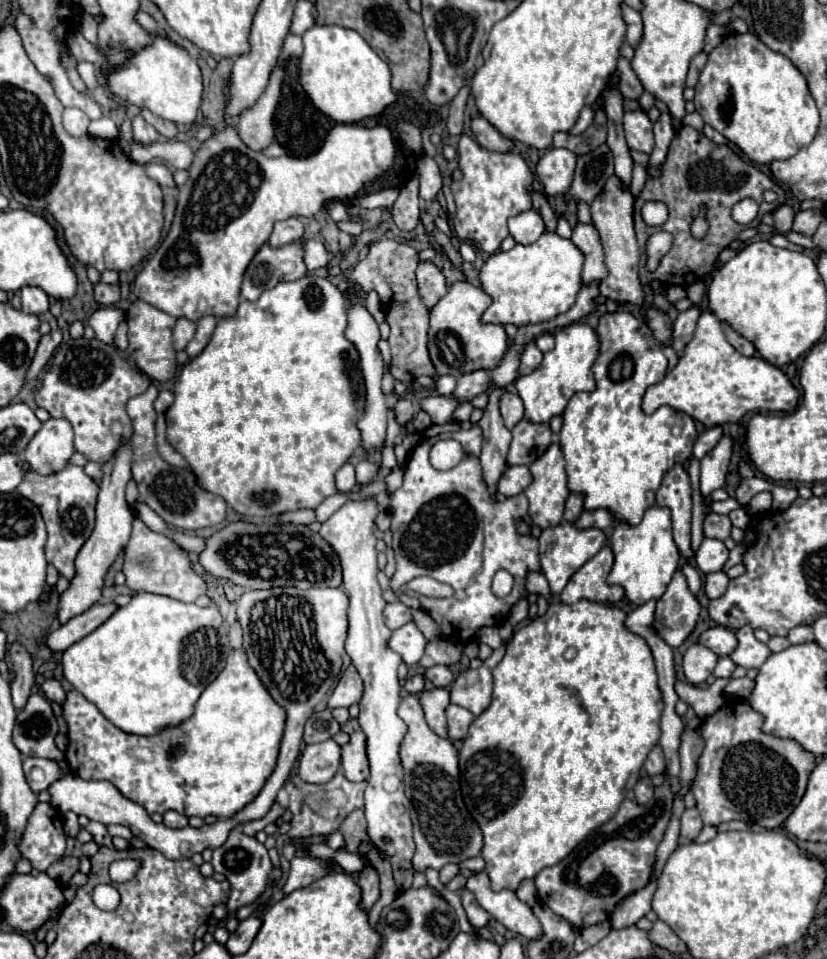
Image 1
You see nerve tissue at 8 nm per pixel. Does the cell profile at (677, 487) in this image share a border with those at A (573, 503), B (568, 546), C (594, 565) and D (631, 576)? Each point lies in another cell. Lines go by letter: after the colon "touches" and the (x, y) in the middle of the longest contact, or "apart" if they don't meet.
A: apart
B: apart
C: apart
D: touches (671, 527)

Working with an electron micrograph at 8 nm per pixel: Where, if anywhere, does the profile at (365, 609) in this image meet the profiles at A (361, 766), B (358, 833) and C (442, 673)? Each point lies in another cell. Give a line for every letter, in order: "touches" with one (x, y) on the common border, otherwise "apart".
A: touches (366, 753)
B: touches (366, 825)
C: apart

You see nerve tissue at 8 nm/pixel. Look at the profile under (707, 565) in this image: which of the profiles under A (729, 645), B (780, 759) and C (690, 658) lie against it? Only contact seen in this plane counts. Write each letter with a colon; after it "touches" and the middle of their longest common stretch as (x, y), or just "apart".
A: apart
B: apart
C: apart

